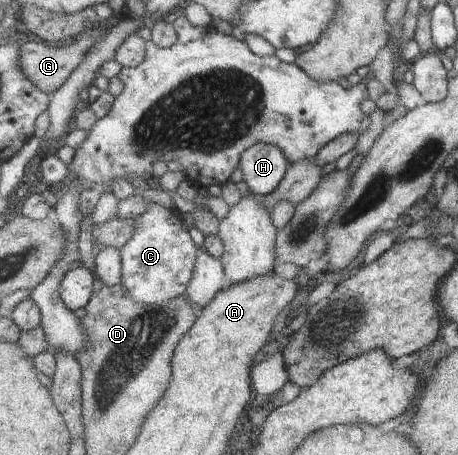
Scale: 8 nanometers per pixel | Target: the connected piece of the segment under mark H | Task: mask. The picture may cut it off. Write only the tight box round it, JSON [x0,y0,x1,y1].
[241,143,289,197]

